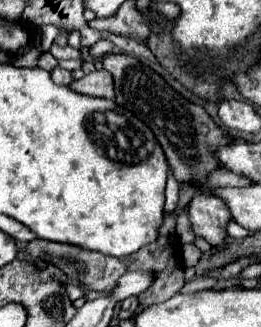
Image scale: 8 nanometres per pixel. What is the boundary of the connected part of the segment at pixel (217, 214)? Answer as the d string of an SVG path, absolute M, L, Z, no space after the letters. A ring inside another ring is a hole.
M195 196L189 204L189 218L197 236L207 240L211 246L219 246L227 236L231 212L217 196Z

